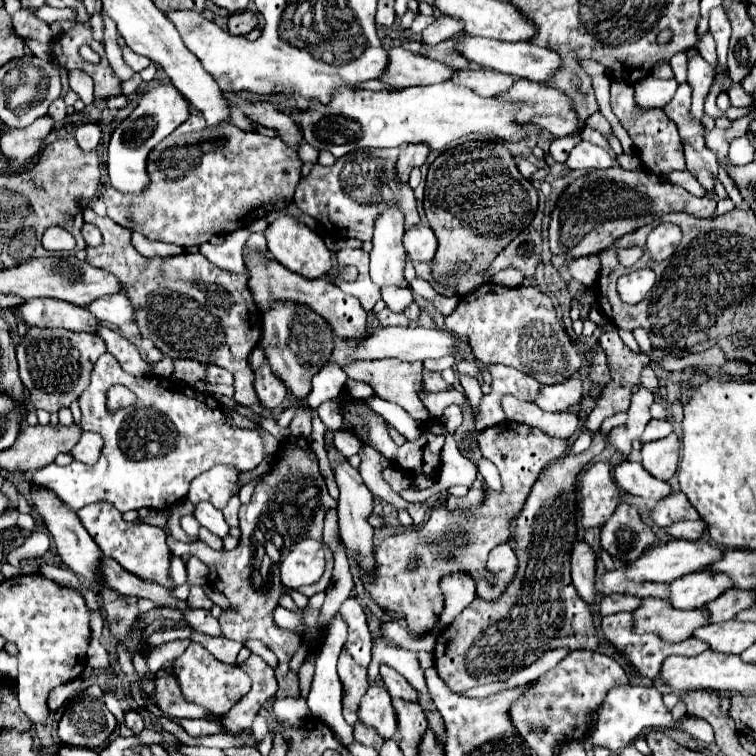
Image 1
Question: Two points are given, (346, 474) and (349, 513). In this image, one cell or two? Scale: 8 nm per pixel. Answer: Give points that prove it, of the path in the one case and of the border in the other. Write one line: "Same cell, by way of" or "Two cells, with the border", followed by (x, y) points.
Same cell, by way of (346, 494)

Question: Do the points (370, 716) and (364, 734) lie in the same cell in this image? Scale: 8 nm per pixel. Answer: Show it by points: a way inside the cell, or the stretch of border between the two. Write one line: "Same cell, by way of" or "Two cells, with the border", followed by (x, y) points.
Two cells, with the border (358, 721), (360, 722), (360, 725), (370, 726), (372, 729), (375, 729), (376, 733), (385, 739)

